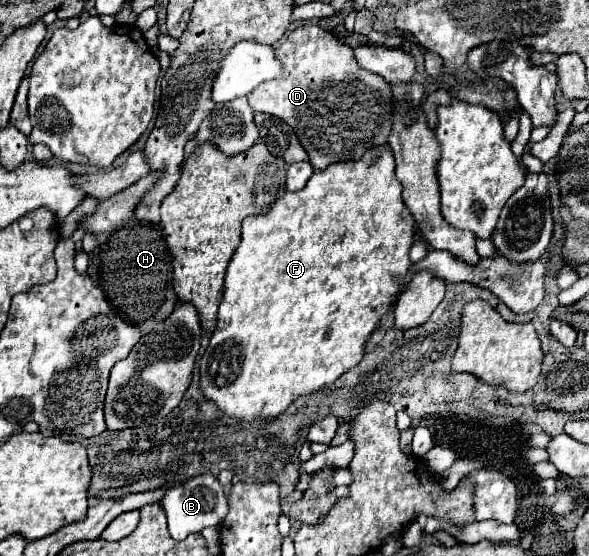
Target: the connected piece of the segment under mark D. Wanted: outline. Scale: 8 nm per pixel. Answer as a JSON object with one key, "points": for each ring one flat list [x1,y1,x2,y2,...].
{"points":[[301,25,289,33,275,53,281,57,283,73,273,81,261,83,249,95,249,105,253,111,271,113,289,123,315,169,325,169,327,165,339,161,355,161,369,149,387,145,393,129,393,89,381,75,359,67,349,45,341,43,333,33,321,29,319,25]]}

